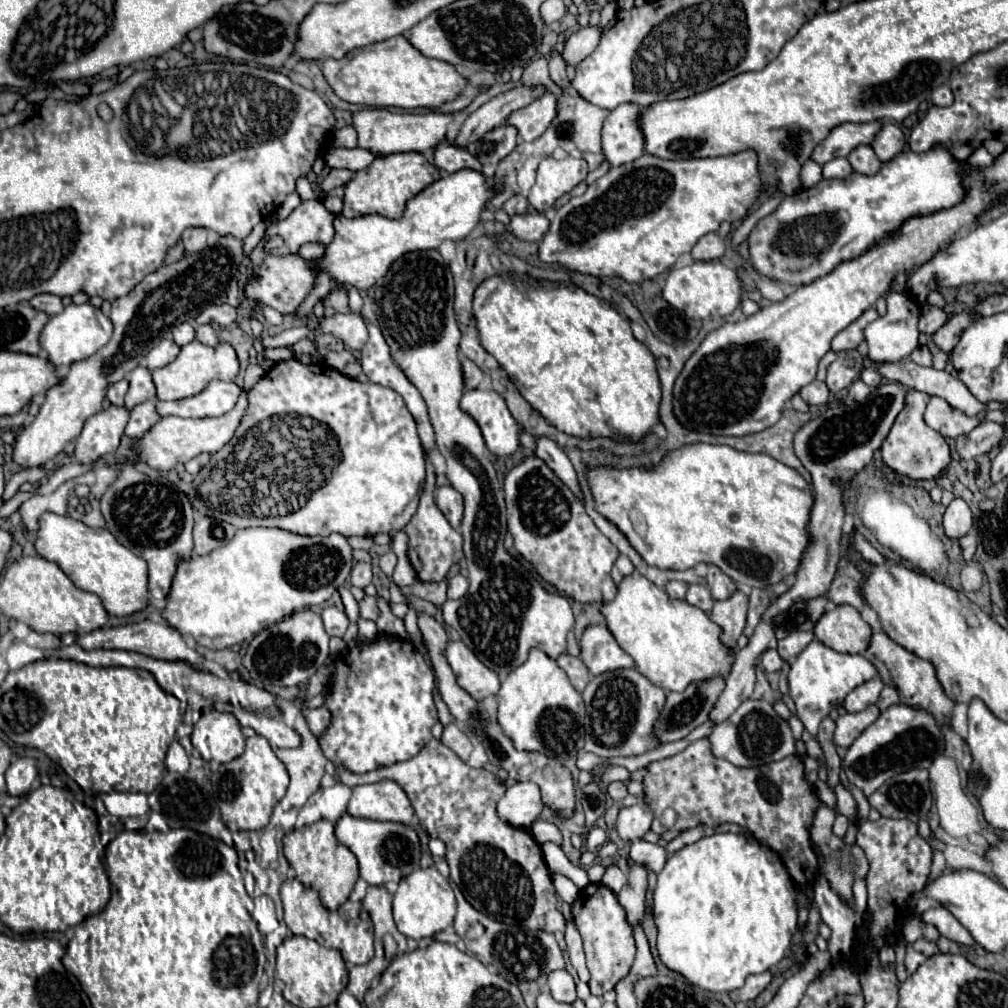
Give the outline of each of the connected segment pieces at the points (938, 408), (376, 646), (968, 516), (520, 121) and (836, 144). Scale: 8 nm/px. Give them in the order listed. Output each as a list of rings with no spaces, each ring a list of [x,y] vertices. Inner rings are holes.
[[[932,397],[930,403],[928,403],[924,419],[940,435],[944,435],[944,437],[958,437],[958,435],[970,433],[980,423],[980,419],[984,415],[986,415],[986,411],[980,413],[978,417],[968,417],[962,411],[950,407],[944,399]]]
[[[378,637],[372,643],[360,643],[356,649],[346,651],[334,659],[334,673],[330,679],[330,695],[326,707],[332,711],[332,723],[320,739],[324,755],[334,763],[354,773],[368,773],[378,767],[388,767],[414,757],[428,739],[432,739],[432,725],[438,721],[432,701],[432,689],[436,687],[434,669],[416,647],[398,637]]]
[[[954,499],[944,511],[944,531],[952,539],[960,539],[972,527],[972,513],[964,499]]]
[[[544,93],[538,99],[534,99],[528,107],[512,111],[512,115],[508,115],[506,119],[506,125],[514,125],[524,141],[532,141],[546,131],[554,115],[556,115],[556,97]]]
[[[842,123],[836,125],[824,141],[820,141],[812,153],[812,159],[818,165],[824,165],[832,161],[834,157],[846,157],[850,151],[854,151],[858,145],[870,145],[876,137],[876,131],[880,131],[882,123]]]

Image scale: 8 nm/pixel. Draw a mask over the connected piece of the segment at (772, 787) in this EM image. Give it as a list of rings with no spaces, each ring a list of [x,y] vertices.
[[[700,739],[694,741],[692,745],[688,745],[682,753],[650,763],[648,765],[648,773],[644,777],[644,785],[646,785],[646,795],[652,799],[652,811],[654,811],[654,823],[652,823],[652,831],[662,835],[664,827],[660,823],[660,815],[664,809],[672,807],[678,813],[678,819],[674,823],[674,829],[684,831],[696,825],[710,825],[716,827],[720,823],[736,823],[744,829],[748,829],[760,843],[770,845],[780,859],[784,857],[784,865],[790,873],[790,877],[794,879],[794,883],[798,885],[798,889],[802,891],[804,897],[812,899],[814,897],[814,881],[818,877],[818,857],[810,839],[810,823],[814,819],[816,809],[820,807],[820,799],[814,791],[814,787],[810,787],[810,783],[804,777],[804,763],[800,761],[798,755],[786,757],[782,761],[764,765],[764,767],[752,767],[752,769],[742,769],[736,767],[724,759],[716,759],[710,753],[708,747],[708,739]]]

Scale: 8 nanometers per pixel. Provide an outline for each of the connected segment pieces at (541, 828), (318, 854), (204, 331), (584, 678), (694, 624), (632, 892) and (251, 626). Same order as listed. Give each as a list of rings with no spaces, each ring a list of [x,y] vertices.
[[[534,821],[530,827],[526,827],[532,835],[534,835],[534,839],[538,841],[538,843],[544,843],[544,841],[552,841],[552,843],[556,843],[556,845],[560,845],[562,843],[562,837],[560,837],[560,831],[558,831],[558,827],[554,825],[554,823],[546,823],[546,821]]]
[[[320,819],[312,825],[304,825],[302,829],[294,829],[284,835],[284,855],[290,867],[296,871],[296,879],[306,887],[312,887],[324,907],[330,911],[338,909],[350,895],[356,879],[358,879],[358,863],[356,855],[348,851],[348,847],[340,845],[334,835],[334,823]]]
[[[198,325],[196,327],[196,339],[204,345],[210,345],[210,347],[216,347],[220,343],[220,337],[218,333],[214,331],[212,325]]]
[[[564,653],[564,655],[558,657],[558,665],[566,671],[566,675],[568,675],[570,683],[574,685],[574,689],[582,693],[584,687],[588,685],[588,681],[590,681],[590,673],[588,673],[586,665],[582,663],[582,659],[578,659],[578,657],[570,657],[570,655]]]
[[[626,577],[618,587],[616,599],[602,605],[602,613],[618,645],[636,661],[636,669],[656,687],[666,691],[686,691],[688,683],[694,683],[696,679],[712,679],[712,675],[724,675],[726,679],[732,669],[734,655],[724,651],[724,643],[720,643],[720,627],[716,627],[716,623],[712,623],[712,619],[698,607],[692,607],[686,601],[670,599],[664,589],[644,577]]]
[[[632,865],[628,873],[628,883],[618,893],[618,901],[626,911],[626,919],[630,927],[642,925],[642,919],[644,919],[644,895],[648,887],[646,875],[648,871],[644,865]]]
[[[238,529],[228,545],[202,557],[192,555],[190,561],[178,563],[178,571],[174,575],[162,615],[174,629],[192,635],[198,645],[208,649],[226,649],[250,641],[260,629],[286,619],[294,611],[322,605],[338,591],[338,587],[344,585],[352,567],[352,547],[344,535],[332,533],[328,537],[304,537],[284,529]]]

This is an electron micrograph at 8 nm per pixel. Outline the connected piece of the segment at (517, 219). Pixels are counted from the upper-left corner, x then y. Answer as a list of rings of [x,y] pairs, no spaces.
[[[542,213],[512,215],[506,229],[520,241],[540,241],[548,231],[548,219]]]

